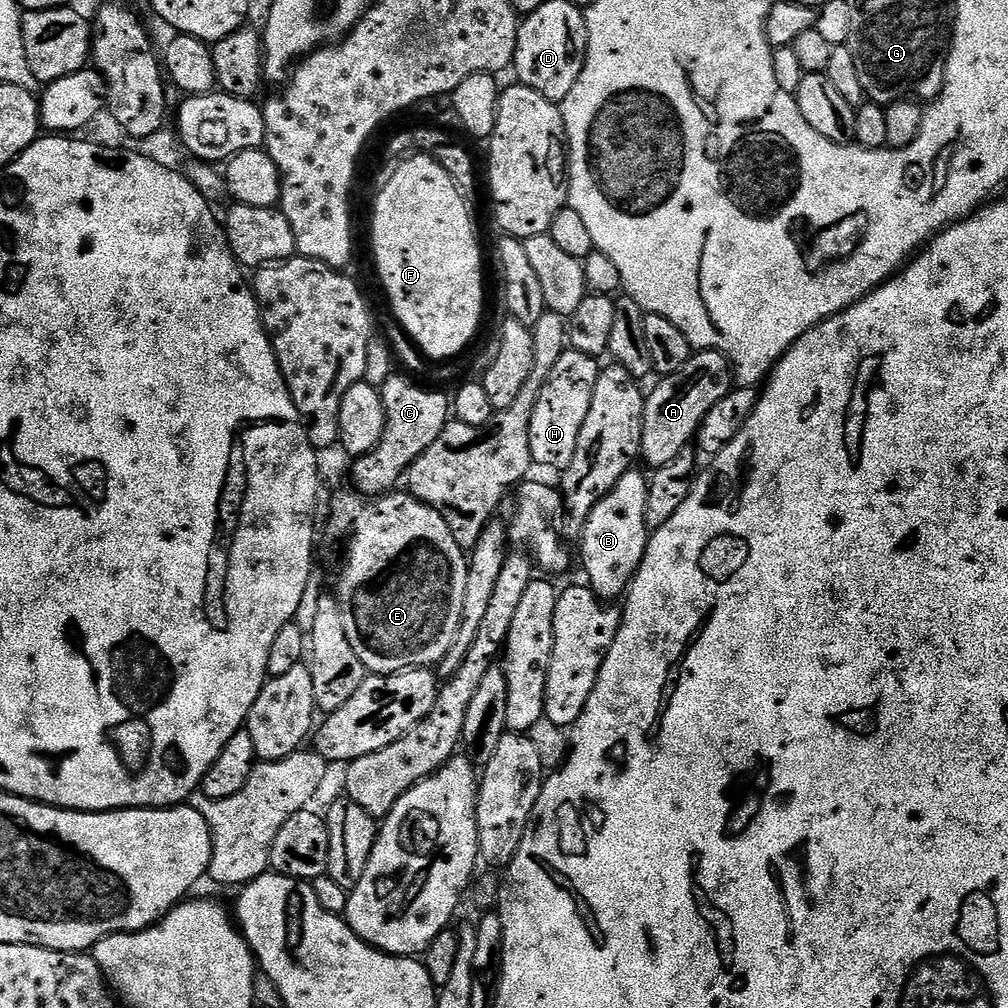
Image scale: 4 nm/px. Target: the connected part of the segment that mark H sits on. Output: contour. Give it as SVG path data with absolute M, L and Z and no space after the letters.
M566 350L558 358L542 394L530 418L530 454L533 465L563 470L574 459L574 449L578 447L578 434L582 431L582 422L586 422L586 413L590 410L590 398L594 398L594 386L600 377L602 364L597 357Z

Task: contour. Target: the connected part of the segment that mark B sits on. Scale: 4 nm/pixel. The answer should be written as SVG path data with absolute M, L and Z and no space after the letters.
M639 470L622 474L622 478L618 478L618 486L614 486L614 490L610 490L610 494L606 494L606 498L602 498L602 502L598 502L598 506L594 506L594 510L590 510L590 518L579 537L581 540L578 556L579 559L580 556L584 559L584 572L588 575L587 587L591 588L605 602L616 602L616 599L619 601L627 593L648 549L650 539L650 529L646 522L648 482L649 477L643 476Z

